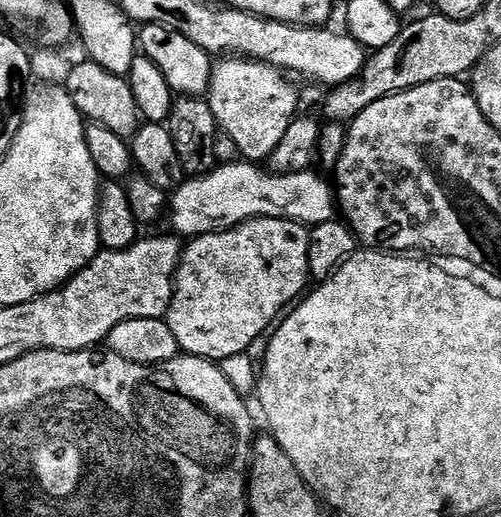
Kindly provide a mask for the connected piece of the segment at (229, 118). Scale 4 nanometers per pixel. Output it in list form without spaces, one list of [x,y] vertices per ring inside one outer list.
[[[227,58],[212,67],[211,87],[205,100],[211,105],[218,127],[237,142],[237,150],[244,161],[263,162],[271,157],[273,150],[277,150],[277,142],[285,138],[285,130],[289,130],[291,121],[296,119],[295,107],[299,104],[299,96],[284,78],[287,79],[280,69],[271,64],[246,58]]]

